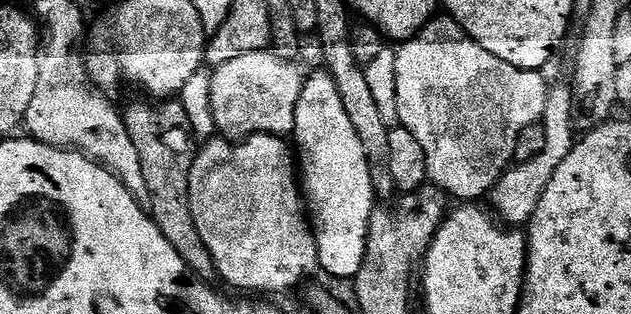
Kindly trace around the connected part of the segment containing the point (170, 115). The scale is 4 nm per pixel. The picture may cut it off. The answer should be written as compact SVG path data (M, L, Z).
M165 97L153 102L157 103L133 103L123 111L127 133L131 133L131 141L139 153L143 177L147 180L147 210L155 225L159 225L159 233L163 233L163 237L171 241L175 253L183 257L190 271L198 279L209 281L217 275L217 270L211 261L211 253L207 253L207 245L203 245L203 237L199 237L199 229L195 229L189 204L189 178L195 154L191 120L187 117L187 109L183 109L180 98Z

